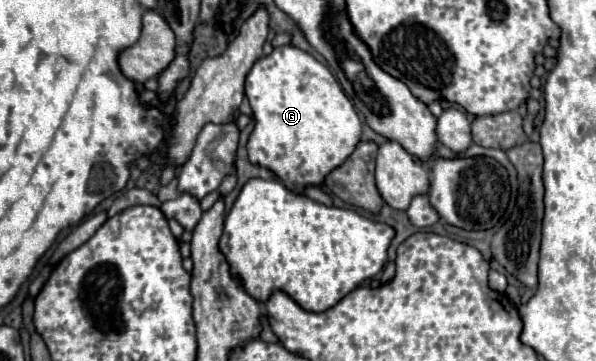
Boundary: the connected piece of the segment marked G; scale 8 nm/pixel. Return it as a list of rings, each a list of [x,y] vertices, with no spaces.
[[[294,45],[276,47],[270,55],[260,57],[254,63],[252,71],[246,77],[246,97],[256,119],[256,127],[248,139],[250,161],[272,169],[290,189],[298,193],[302,193],[302,187],[306,185],[320,185],[324,177],[336,165],[340,165],[340,161],[346,161],[350,157],[352,149],[360,141],[360,117],[352,101],[344,95],[336,77],[326,65]]]

